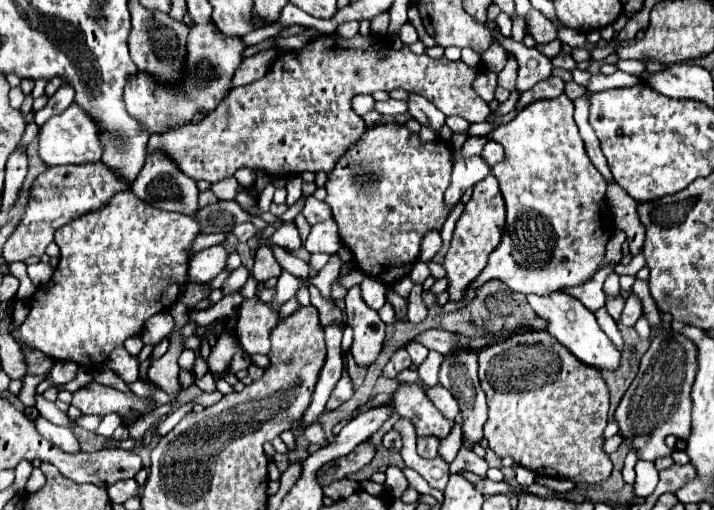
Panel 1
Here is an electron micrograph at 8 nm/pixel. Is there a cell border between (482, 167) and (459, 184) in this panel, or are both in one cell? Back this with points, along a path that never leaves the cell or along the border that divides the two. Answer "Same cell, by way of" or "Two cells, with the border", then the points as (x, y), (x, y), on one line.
Same cell, by way of (470, 173)

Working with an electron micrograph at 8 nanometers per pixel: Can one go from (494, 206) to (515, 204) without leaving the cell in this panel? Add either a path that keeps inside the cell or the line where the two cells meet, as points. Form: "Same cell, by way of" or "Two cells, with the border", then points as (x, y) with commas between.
Two cells, with the border (488, 261), (492, 251), (496, 250), (496, 247), (499, 246), (500, 241), (503, 239), (506, 220), (506, 206), (498, 180), (490, 174)

